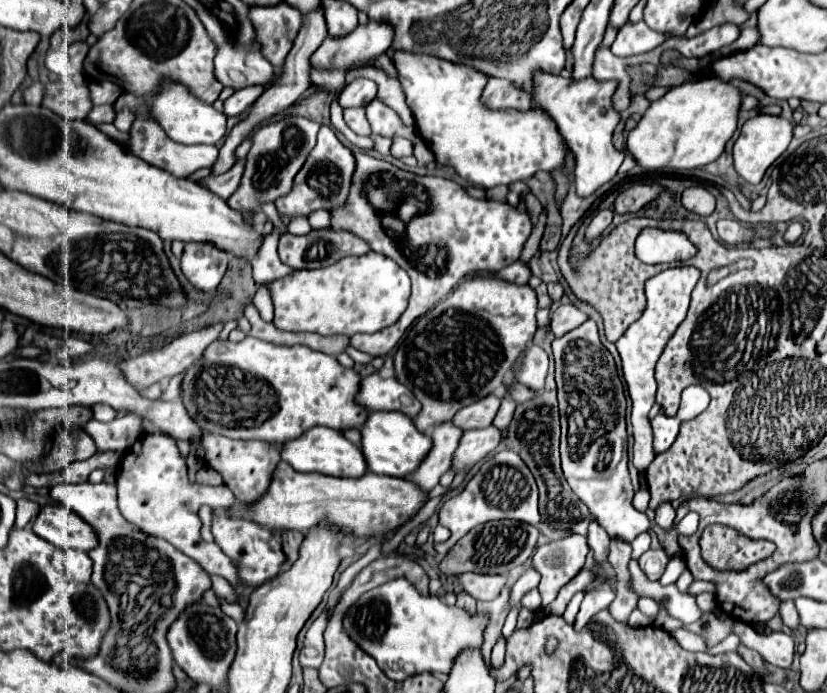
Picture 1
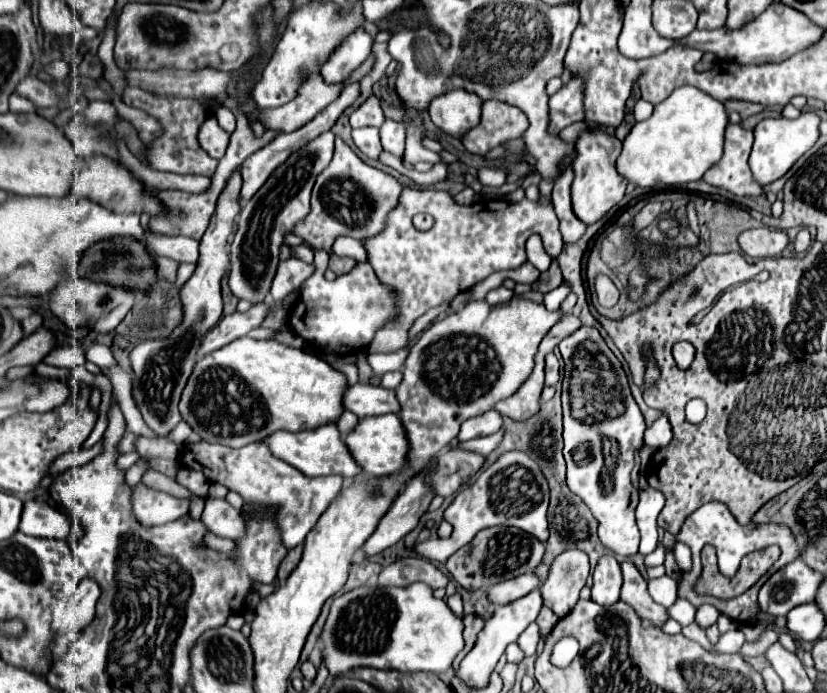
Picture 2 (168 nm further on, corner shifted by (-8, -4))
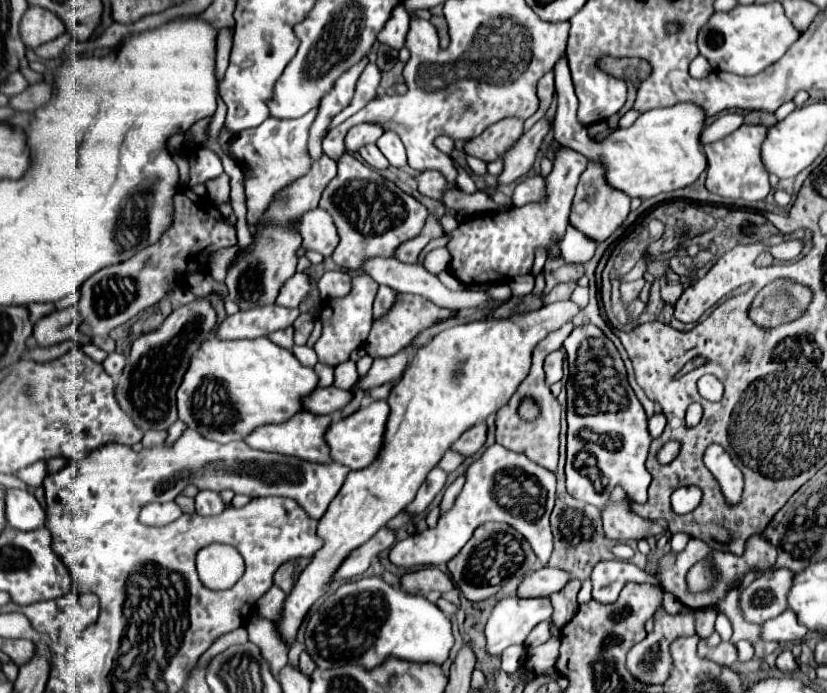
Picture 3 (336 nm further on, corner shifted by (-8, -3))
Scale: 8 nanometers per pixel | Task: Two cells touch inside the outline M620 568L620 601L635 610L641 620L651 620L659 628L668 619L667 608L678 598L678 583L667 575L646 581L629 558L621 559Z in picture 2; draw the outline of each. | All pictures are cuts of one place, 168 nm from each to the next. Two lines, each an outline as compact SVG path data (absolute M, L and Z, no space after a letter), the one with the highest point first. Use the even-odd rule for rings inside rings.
M629 558L621 559L622 588L620 601L629 605L641 620L651 620L654 627L659 628L668 619L667 608L658 605L652 598L649 582L635 567Z
M667 575L659 579L650 580L649 589L654 601L665 608L669 608L678 598L678 583Z

